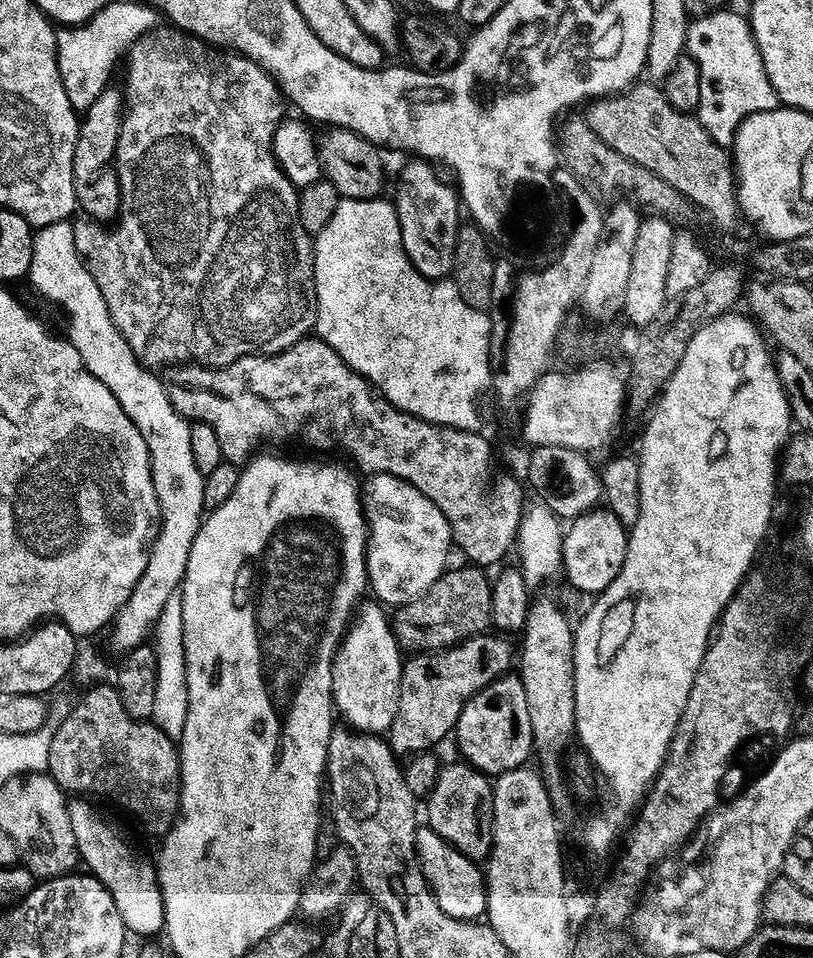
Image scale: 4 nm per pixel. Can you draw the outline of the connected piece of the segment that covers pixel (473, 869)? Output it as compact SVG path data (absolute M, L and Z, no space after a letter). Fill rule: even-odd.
M427 826L421 827L416 833L416 855L420 857L428 887L436 895L438 906L442 906L450 918L476 922L487 913L488 885L485 873L477 861L468 860Z

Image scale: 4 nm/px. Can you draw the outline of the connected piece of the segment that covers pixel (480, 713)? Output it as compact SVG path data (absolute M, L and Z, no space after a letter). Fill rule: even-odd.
M509 674L475 695L464 708L454 736L458 738L461 757L490 778L525 767L535 753L535 744L526 688L519 675Z

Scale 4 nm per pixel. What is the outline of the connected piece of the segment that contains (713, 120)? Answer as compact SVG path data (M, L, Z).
M732 11L709 12L707 16L693 19L688 29L686 49L691 63L696 64L700 71L700 125L725 150L735 145L736 134L748 117L781 107L764 70L749 21Z

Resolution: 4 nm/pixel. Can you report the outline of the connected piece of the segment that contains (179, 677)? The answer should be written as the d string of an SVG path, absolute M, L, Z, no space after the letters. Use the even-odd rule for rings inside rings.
M181 595L170 598L163 611L162 618L156 624L152 646L157 656L158 674L156 701L151 723L177 742L185 733L186 717L189 713L189 687L186 684L184 610L185 604Z

